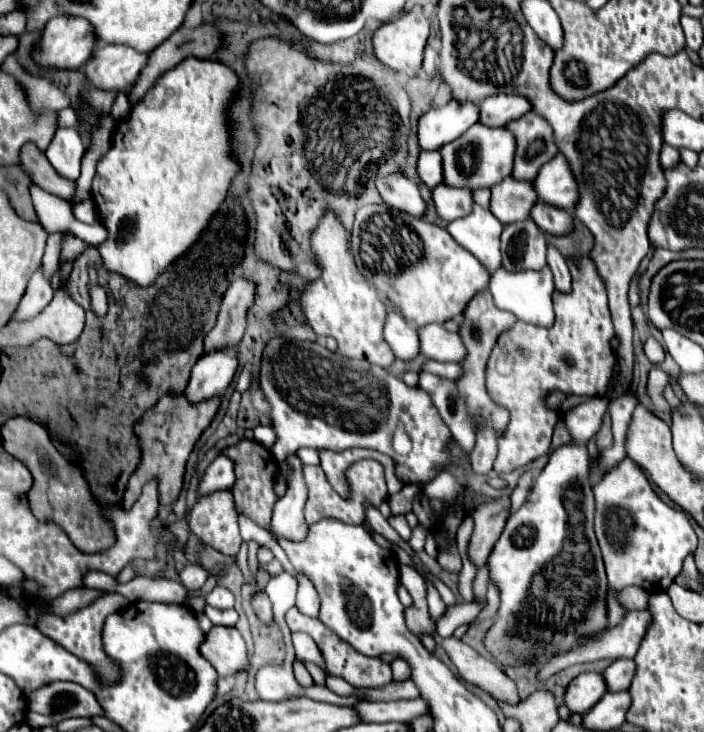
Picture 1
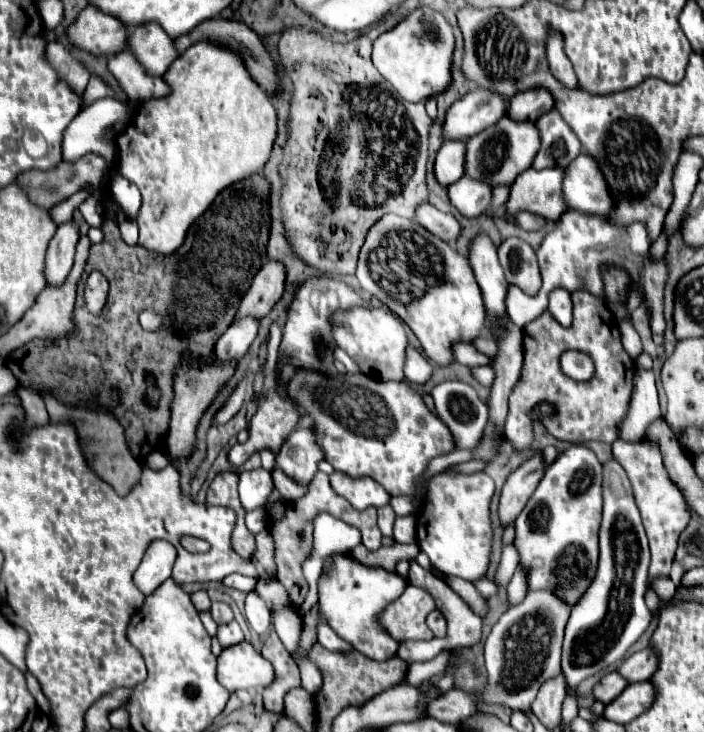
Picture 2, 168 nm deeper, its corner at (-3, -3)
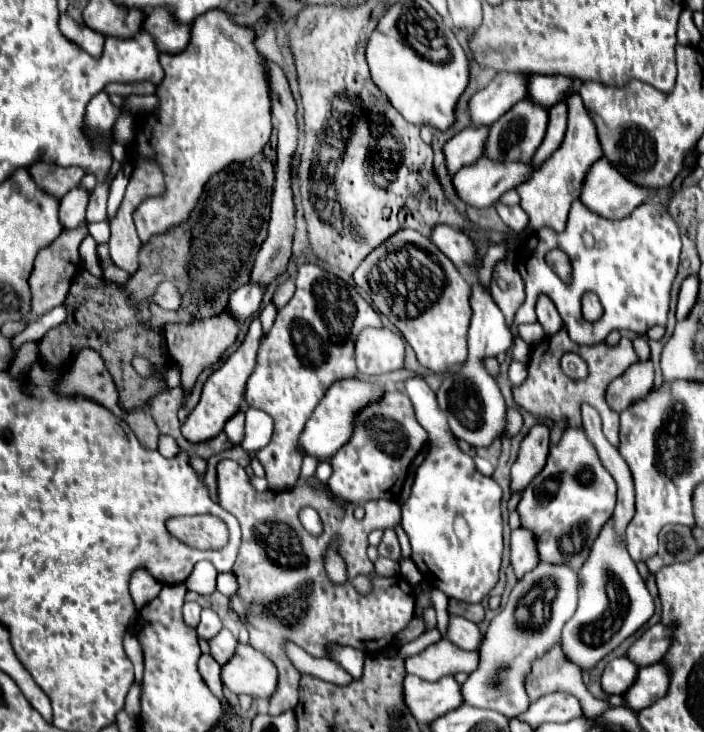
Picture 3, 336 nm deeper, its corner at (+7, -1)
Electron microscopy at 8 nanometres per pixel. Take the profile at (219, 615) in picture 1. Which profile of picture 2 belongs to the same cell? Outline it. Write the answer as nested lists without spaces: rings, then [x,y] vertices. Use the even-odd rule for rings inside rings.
[[[232,620],[232,622],[228,622],[228,624],[218,626],[218,636],[216,636],[216,638],[218,638],[218,642],[220,642],[222,648],[230,648],[230,646],[242,642],[242,640],[244,640],[244,634],[242,634],[240,626]]]

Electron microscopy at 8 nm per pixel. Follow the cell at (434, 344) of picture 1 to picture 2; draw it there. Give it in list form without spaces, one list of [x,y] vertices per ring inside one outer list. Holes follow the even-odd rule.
[[[458,342],[458,344],[454,344],[452,350],[454,350],[456,362],[460,362],[460,364],[464,364],[464,366],[474,368],[474,366],[488,366],[488,364],[492,364],[492,358],[486,356],[486,354],[482,354],[482,352],[480,352],[476,346],[472,346],[472,344]]]

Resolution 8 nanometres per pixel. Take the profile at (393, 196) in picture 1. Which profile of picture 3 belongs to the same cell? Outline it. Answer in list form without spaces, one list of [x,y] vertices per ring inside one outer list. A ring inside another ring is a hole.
[[[436,224],[432,228],[430,240],[444,252],[450,256],[450,260],[460,266],[460,264],[468,264],[474,260],[476,256],[476,248],[470,242],[470,238],[462,232],[462,230],[454,230],[448,224]]]

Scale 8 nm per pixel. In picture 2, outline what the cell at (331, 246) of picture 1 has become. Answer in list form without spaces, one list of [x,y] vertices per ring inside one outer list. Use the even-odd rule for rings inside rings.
[[[352,308],[348,312],[338,312],[332,324],[334,340],[342,350],[346,350],[360,370],[370,378],[380,380],[404,380],[404,354],[408,338],[402,320],[386,308]]]

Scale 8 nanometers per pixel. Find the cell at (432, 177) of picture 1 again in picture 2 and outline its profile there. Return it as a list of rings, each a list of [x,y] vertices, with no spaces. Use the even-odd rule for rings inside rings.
[[[446,140],[436,156],[436,178],[442,186],[454,184],[458,178],[464,176],[464,156],[466,156],[466,142],[462,140]]]

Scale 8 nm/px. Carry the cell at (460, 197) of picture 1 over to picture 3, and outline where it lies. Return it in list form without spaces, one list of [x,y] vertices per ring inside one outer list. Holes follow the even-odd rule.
[[[480,158],[476,164],[456,172],[452,184],[462,202],[474,208],[488,208],[494,206],[506,190],[526,180],[528,172],[532,172],[530,164],[494,164],[488,158]]]

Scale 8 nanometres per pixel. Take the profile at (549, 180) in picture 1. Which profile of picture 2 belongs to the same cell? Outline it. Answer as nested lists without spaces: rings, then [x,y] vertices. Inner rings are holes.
[[[580,154],[564,172],[564,196],[570,208],[596,216],[610,214],[610,190],[594,158]]]

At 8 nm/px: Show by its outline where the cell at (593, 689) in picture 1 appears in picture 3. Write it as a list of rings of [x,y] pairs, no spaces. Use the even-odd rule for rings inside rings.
[[[614,658],[602,672],[602,690],[606,694],[624,694],[634,682],[638,668],[628,658]]]

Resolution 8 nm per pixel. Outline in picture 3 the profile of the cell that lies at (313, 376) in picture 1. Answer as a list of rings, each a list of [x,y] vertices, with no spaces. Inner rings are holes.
[[[384,392],[380,400],[362,408],[354,418],[350,440],[330,458],[330,490],[350,502],[362,504],[376,498],[398,500],[410,462],[428,442],[428,432],[416,420],[414,408],[404,392]]]

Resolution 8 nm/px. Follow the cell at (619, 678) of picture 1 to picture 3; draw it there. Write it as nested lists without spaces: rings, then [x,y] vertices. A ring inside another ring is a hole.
[[[654,624],[652,628],[648,628],[626,652],[626,658],[632,660],[638,668],[656,664],[658,660],[662,660],[664,652],[670,646],[670,628],[662,626],[662,624]]]

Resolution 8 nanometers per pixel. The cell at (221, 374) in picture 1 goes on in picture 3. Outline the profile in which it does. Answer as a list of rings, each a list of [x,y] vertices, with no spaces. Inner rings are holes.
[[[246,284],[244,288],[238,288],[236,292],[232,292],[226,312],[238,324],[242,324],[246,318],[250,318],[250,316],[254,316],[258,312],[260,302],[262,302],[262,294],[264,294],[264,290],[260,286]]]

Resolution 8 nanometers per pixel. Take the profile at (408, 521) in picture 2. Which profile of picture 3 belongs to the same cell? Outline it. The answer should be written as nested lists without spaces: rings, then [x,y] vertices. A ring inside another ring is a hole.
[[[386,528],[384,530],[384,536],[382,536],[382,542],[378,544],[378,552],[380,556],[388,556],[392,560],[398,560],[400,558],[400,544],[398,544],[398,536],[392,528]]]

